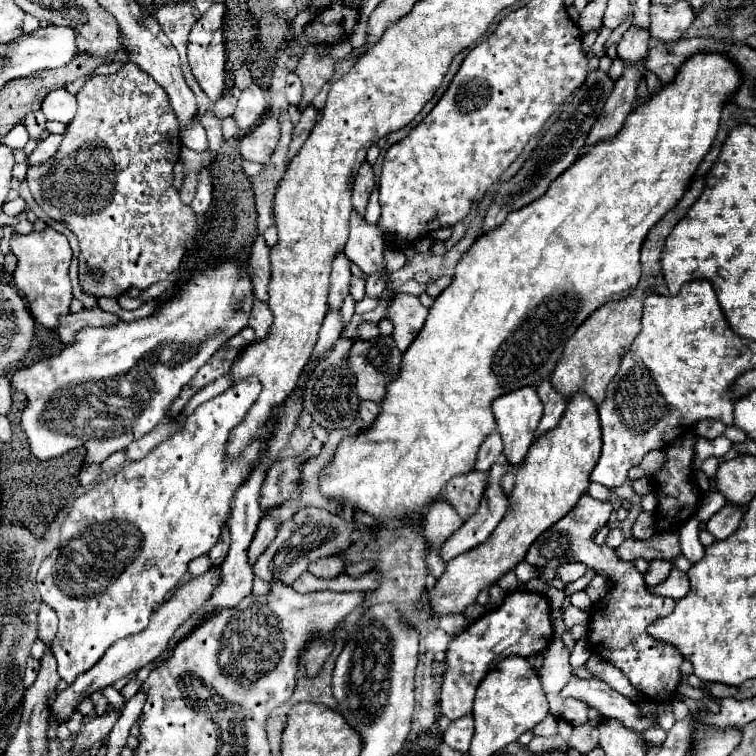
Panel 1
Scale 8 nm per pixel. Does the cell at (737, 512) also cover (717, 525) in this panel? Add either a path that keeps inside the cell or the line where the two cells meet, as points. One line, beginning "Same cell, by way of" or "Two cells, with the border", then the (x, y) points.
Same cell, by way of (720, 523)

